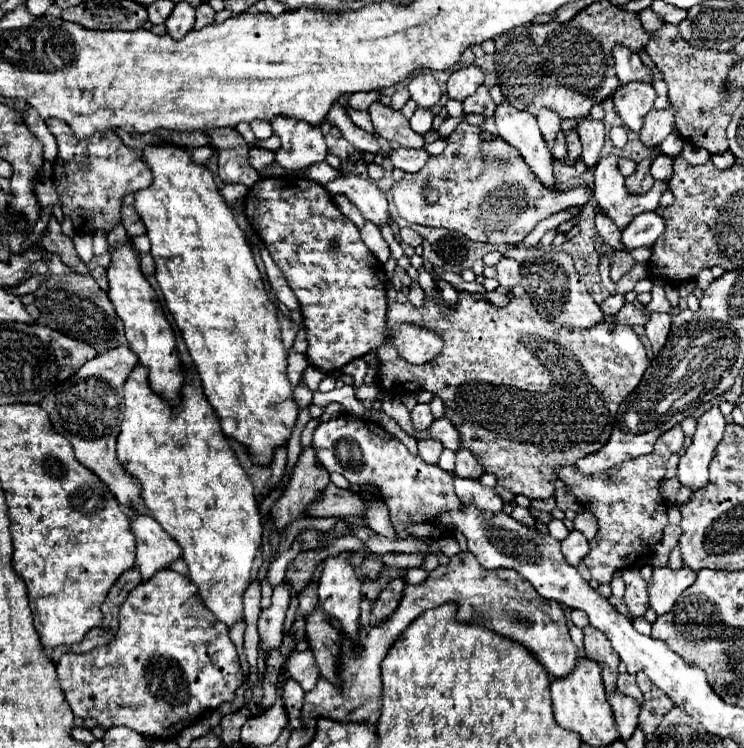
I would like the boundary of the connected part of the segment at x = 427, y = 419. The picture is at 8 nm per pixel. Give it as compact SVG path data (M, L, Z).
M416 404L416 408L410 412L410 416L412 416L412 424L416 430L426 430L434 422L434 416L432 416L428 404Z

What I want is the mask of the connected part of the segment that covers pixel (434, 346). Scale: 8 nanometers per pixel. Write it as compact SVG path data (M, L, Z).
M410 324L402 326L402 332L396 332L392 344L398 348L400 356L412 364L424 364L442 350L442 340L434 332Z

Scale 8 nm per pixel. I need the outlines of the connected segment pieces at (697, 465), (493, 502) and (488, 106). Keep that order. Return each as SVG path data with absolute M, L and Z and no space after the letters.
M712 406L698 418L698 428L692 438L692 444L680 456L678 464L678 480L682 486L690 488L692 492L704 488L708 484L708 466L710 460L716 456L716 448L722 440L726 422L718 406Z
M454 478L454 486L456 486L456 496L464 504L464 508L474 506L478 510L486 510L486 512L492 512L492 514L500 514L504 510L504 502L496 494L496 490L480 486L478 480Z
M480 86L472 96L468 96L464 100L464 112L472 112L472 114L480 114L484 118L492 118L496 104L490 98L490 92L486 86Z

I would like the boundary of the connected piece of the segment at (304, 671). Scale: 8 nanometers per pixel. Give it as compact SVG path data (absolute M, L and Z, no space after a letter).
M310 648L308 650L290 650L290 654L286 656L286 662L282 664L282 668L278 672L276 688L282 690L288 678L296 680L305 692L314 689L320 678L320 672L316 668L316 660L314 660L314 654Z

